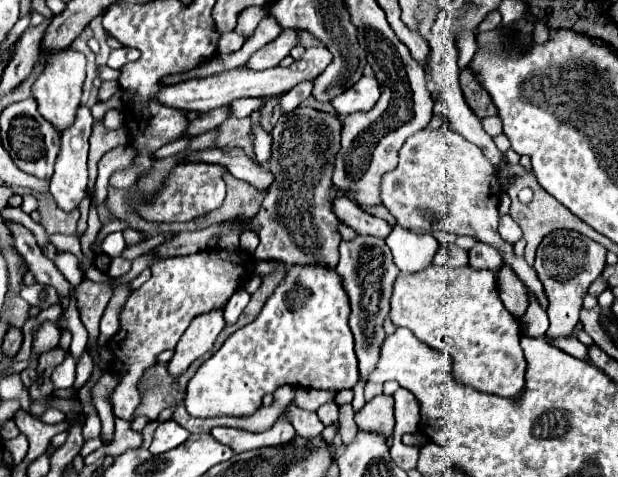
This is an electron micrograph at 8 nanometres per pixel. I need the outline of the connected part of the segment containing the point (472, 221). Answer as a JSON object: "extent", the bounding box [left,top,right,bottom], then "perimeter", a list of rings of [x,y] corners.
{"extent":[380,129,548,305],"perimeter":[[[422,129],[406,139],[398,151],[398,159],[398,167],[382,175],[380,199],[404,229],[472,235],[488,245],[496,245],[504,253],[504,263],[510,265],[528,291],[540,299],[540,305],[548,305],[536,271],[524,259],[514,257],[512,245],[498,235],[502,185],[498,171],[478,145],[452,129]]]}

